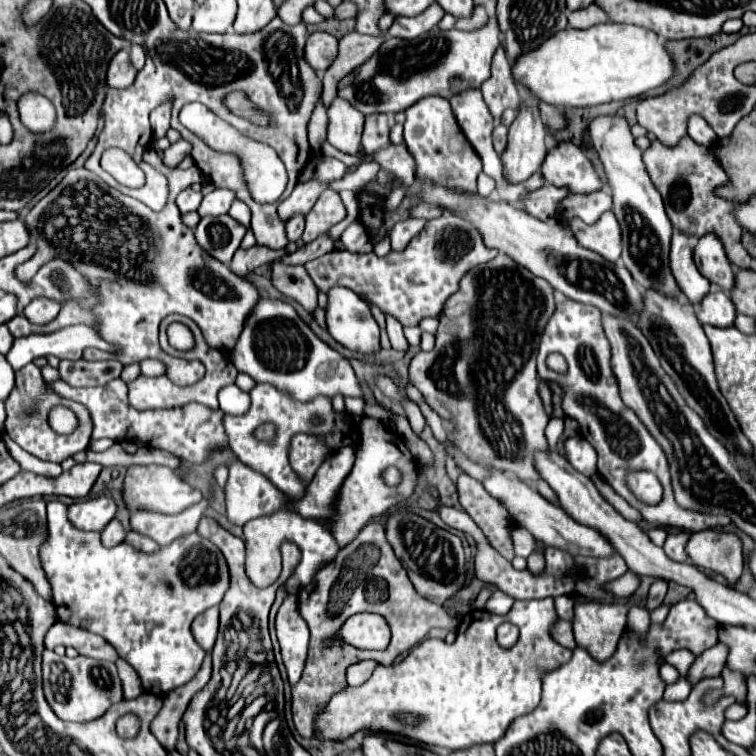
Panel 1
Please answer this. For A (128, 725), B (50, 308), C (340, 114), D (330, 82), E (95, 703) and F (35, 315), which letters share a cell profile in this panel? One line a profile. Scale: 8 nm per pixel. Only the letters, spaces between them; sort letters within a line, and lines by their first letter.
A
B F
C
D
E

